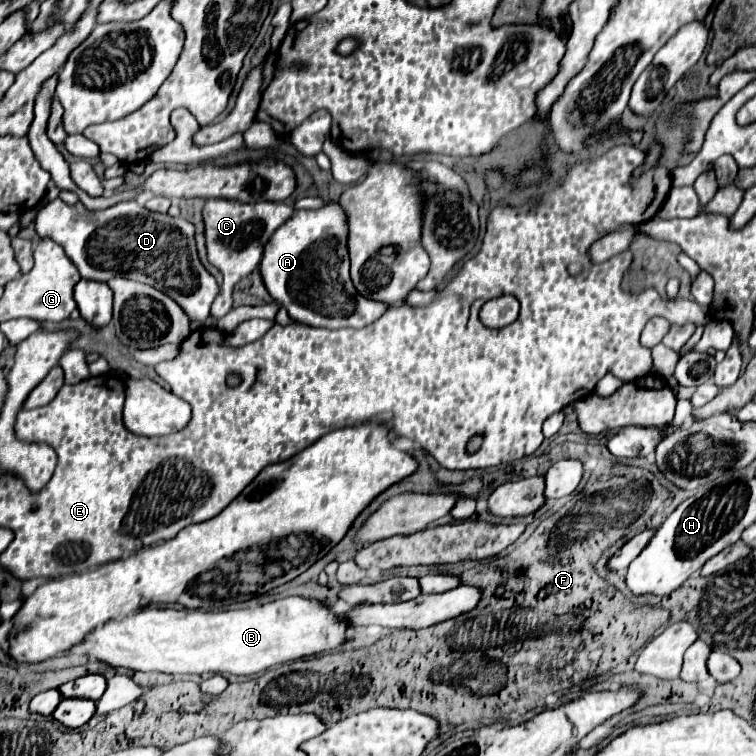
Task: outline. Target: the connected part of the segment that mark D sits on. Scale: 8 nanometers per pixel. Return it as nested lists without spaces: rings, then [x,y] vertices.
[[[57,198],[39,210],[39,214],[35,218],[35,232],[39,234],[39,238],[51,238],[53,242],[61,244],[65,248],[67,256],[71,258],[71,262],[77,266],[81,278],[107,282],[107,280],[119,276],[119,278],[129,278],[129,280],[135,280],[141,284],[149,284],[161,292],[165,292],[167,296],[171,296],[187,312],[187,316],[191,320],[205,322],[205,318],[209,316],[211,304],[219,294],[219,286],[217,286],[215,278],[203,268],[203,264],[197,258],[193,224],[187,222],[185,218],[171,218],[167,214],[149,212],[147,208],[139,206],[135,200],[125,200],[111,208],[105,208],[99,212],[89,212],[81,202],[69,206],[61,198]]]

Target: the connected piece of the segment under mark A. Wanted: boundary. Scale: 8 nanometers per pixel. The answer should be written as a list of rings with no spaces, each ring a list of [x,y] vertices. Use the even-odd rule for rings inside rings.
[[[327,202],[321,210],[293,210],[293,216],[281,224],[269,238],[269,242],[263,248],[263,258],[259,264],[259,272],[263,278],[263,284],[271,298],[285,306],[291,320],[315,328],[363,328],[375,322],[385,310],[387,304],[369,302],[367,298],[361,298],[361,294],[355,292],[355,286],[349,278],[349,254],[347,254],[347,226],[345,226],[345,214],[335,202]]]

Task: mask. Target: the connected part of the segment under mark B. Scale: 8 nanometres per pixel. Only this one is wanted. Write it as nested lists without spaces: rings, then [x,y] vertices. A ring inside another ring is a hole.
[[[283,598],[275,602],[267,602],[247,610],[224,610],[214,612],[203,609],[187,609],[178,605],[159,608],[145,606],[137,614],[125,616],[119,620],[109,620],[103,626],[97,626],[93,632],[85,636],[85,644],[89,644],[87,656],[105,662],[113,668],[127,668],[139,672],[165,672],[165,674],[237,674],[237,676],[253,676],[265,672],[267,668],[283,662],[291,662],[297,658],[305,658],[311,654],[319,654],[325,650],[333,650],[345,642],[345,622],[337,618],[325,604],[311,598]]]

